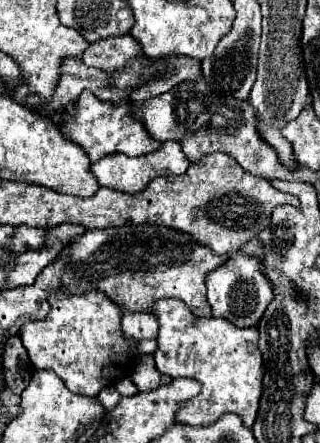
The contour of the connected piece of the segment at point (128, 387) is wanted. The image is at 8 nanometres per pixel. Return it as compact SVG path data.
M124 377L124 379L120 379L118 383L114 383L114 389L122 395L122 397L132 397L132 395L136 395L138 393L138 389L136 389L136 385L128 379L128 377Z

